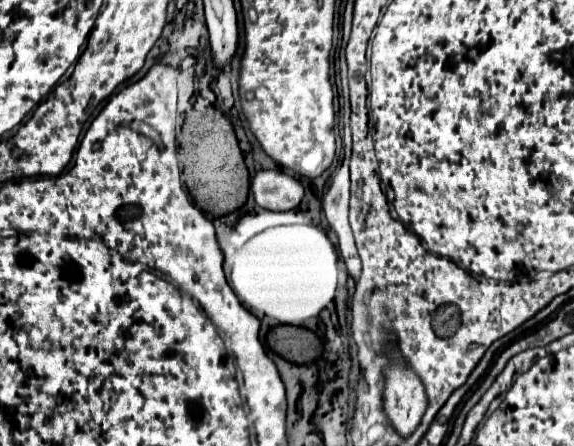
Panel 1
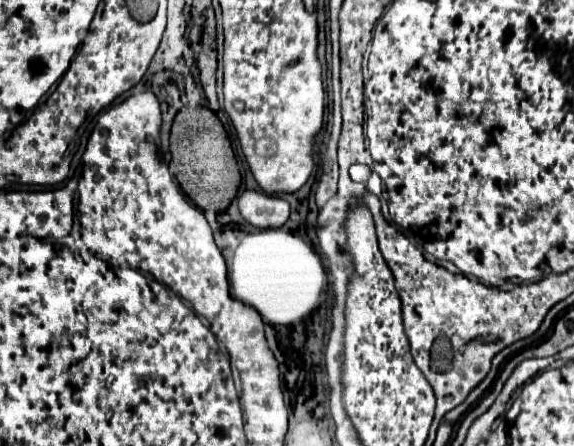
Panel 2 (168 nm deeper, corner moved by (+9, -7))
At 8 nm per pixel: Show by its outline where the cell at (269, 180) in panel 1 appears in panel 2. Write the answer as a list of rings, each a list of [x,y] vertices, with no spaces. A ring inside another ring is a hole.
[[[244,191],[238,197],[238,209],[256,229],[278,229],[290,217],[290,205],[284,199],[262,191]]]

